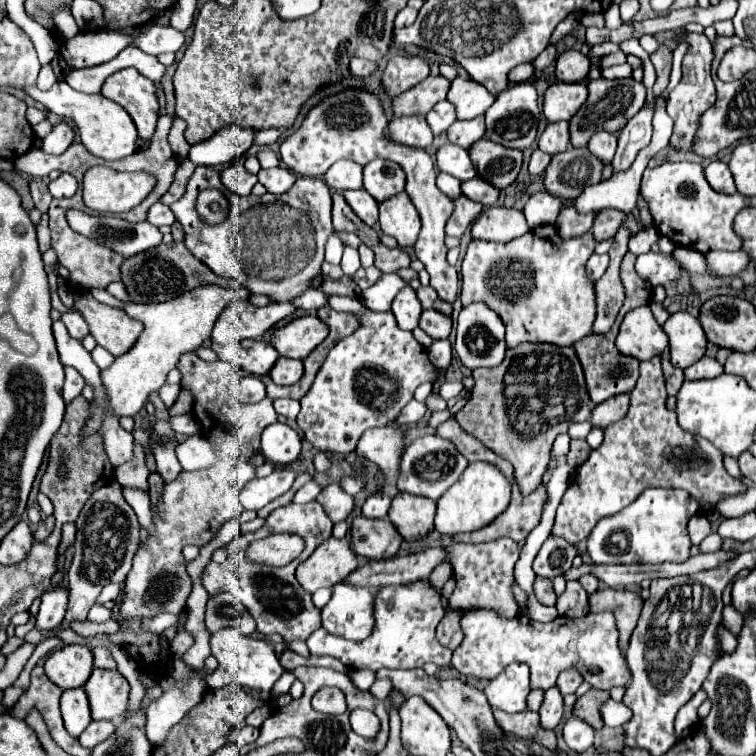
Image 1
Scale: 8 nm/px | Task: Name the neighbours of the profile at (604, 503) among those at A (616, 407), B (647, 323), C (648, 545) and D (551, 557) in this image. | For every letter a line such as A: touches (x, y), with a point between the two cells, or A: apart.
A: touches (625, 414)
B: touches (651, 358)
C: touches (639, 494)
D: touches (563, 539)

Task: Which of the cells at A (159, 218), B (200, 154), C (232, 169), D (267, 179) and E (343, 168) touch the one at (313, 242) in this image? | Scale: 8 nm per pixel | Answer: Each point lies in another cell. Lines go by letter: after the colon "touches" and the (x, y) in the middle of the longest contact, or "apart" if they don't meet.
A: touches (173, 212)
B: touches (205, 165)
C: touches (230, 189)
D: touches (286, 191)
E: touches (325, 182)

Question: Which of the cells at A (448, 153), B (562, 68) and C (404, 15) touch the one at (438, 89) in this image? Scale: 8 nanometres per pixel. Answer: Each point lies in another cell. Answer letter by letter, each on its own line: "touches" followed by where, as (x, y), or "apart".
A: apart
B: apart
C: apart

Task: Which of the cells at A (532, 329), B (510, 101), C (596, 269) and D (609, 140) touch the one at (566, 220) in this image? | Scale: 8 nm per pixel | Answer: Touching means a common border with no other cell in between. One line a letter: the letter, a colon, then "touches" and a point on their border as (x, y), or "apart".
A: touches (571, 236)
B: apart
C: apart
D: apart

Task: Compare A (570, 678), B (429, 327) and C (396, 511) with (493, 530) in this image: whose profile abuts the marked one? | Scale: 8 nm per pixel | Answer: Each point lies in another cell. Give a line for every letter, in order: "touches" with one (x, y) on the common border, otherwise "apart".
A: apart
B: apart
C: apart

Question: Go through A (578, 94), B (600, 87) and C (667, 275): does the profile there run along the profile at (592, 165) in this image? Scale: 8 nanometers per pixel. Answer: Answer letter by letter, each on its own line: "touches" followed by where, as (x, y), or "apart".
A: apart
B: touches (578, 147)
C: apart

